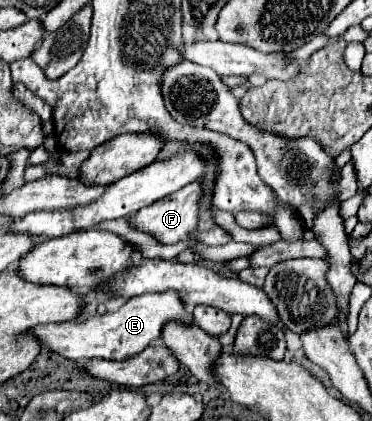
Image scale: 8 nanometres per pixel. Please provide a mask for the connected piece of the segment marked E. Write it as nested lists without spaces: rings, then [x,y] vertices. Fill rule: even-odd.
[[[161,292],[161,294],[139,294],[129,298],[117,312],[105,312],[101,316],[93,316],[85,322],[61,322],[61,324],[43,324],[35,326],[27,334],[31,334],[41,346],[49,346],[49,350],[75,360],[83,362],[87,358],[129,358],[131,354],[139,354],[139,350],[147,348],[153,340],[161,336],[163,324],[175,320],[183,324],[191,324],[191,314],[187,314],[183,302],[179,302],[179,294]]]

